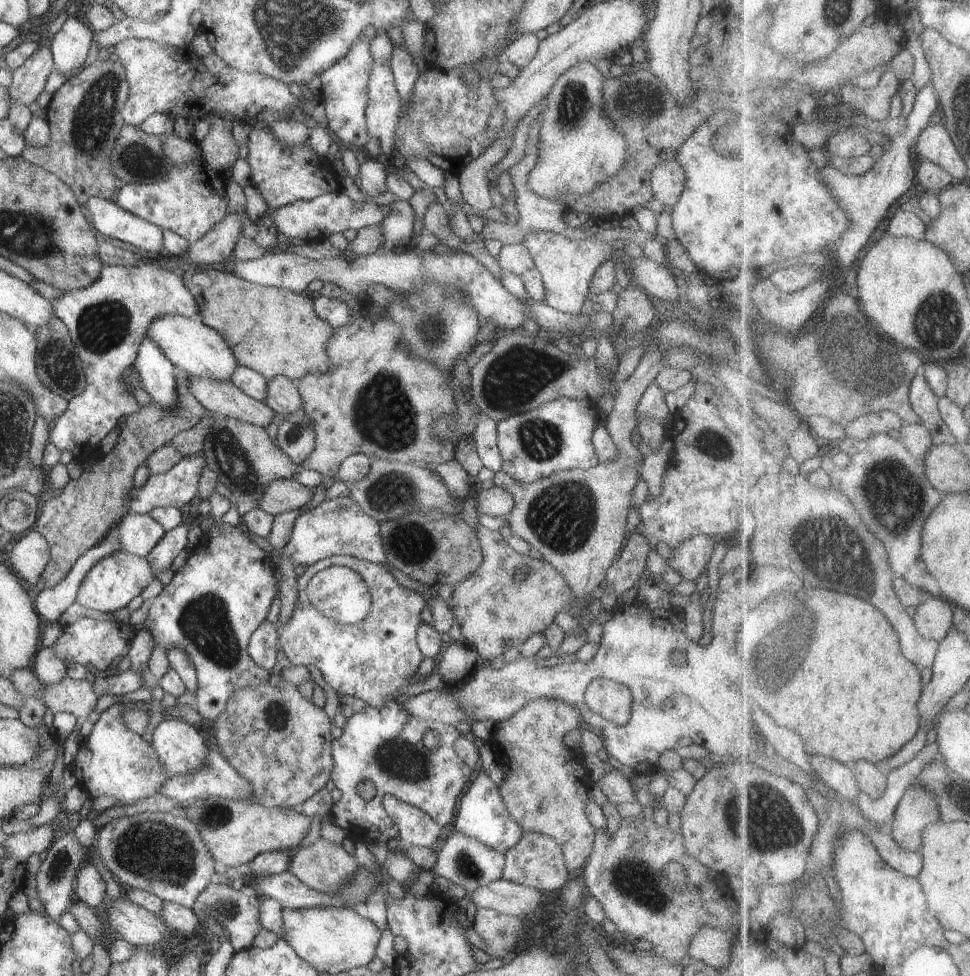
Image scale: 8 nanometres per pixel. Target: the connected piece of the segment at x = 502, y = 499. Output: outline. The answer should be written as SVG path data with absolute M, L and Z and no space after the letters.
M476 481L475 486L471 496L475 499L478 513L494 517L507 517L514 508L515 501L510 492L496 486L492 486L489 490L483 490L478 487Z

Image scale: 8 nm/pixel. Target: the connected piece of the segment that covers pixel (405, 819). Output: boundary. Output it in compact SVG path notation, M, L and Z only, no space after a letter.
M390 794L384 796L383 806L390 820L396 824L403 846L432 849L442 828L426 812Z

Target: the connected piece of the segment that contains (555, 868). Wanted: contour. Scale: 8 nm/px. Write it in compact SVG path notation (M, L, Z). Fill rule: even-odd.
M524 831L524 836L518 840L518 844L512 846L504 855L502 879L508 882L522 884L542 892L553 892L562 889L569 882L570 877L558 842L540 832Z

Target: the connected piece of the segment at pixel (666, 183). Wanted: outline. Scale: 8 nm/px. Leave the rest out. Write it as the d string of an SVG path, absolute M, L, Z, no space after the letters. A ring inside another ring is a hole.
M676 159L657 165L650 176L655 189L653 199L664 205L673 205L684 191L686 176Z

